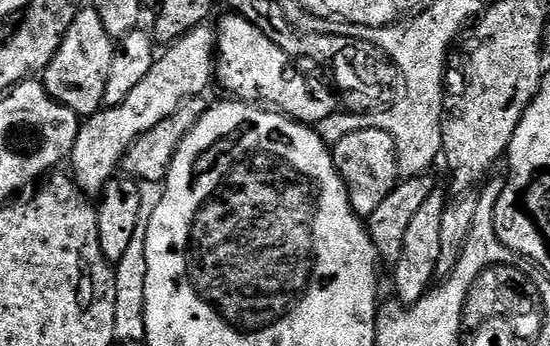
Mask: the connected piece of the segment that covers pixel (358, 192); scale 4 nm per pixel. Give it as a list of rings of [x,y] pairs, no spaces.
[[[360,126],[358,130],[341,136],[336,143],[333,143],[333,154],[335,168],[347,187],[355,214],[360,217],[370,217],[373,209],[377,209],[381,201],[389,197],[396,183],[400,182],[399,162],[395,148],[395,135],[392,132],[383,131],[380,127],[365,126]]]

